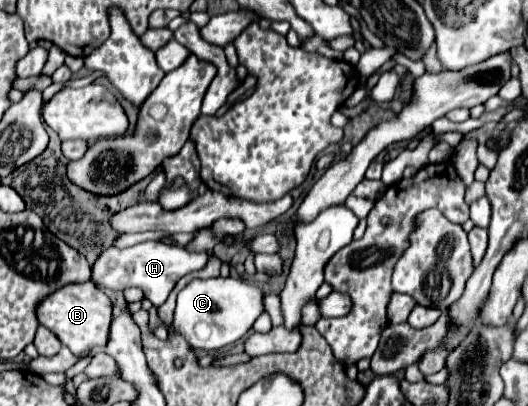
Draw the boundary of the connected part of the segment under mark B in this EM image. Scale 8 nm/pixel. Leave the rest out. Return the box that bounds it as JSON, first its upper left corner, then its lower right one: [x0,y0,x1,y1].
[37,280,111,354]

